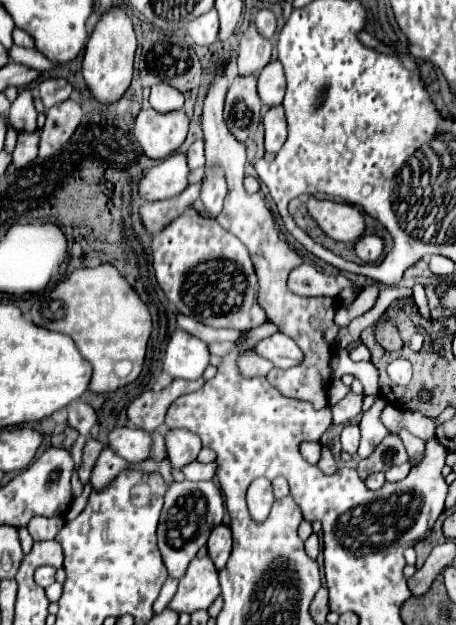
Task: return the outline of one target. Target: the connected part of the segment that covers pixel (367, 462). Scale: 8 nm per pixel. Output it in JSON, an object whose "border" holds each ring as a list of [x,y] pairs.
{"border":[[[386,435],[374,453],[358,463],[358,475],[366,479],[372,471],[388,471],[396,463],[406,463],[408,455],[398,435]]]}

